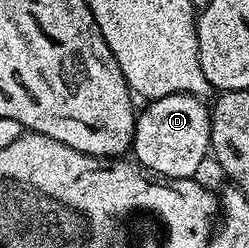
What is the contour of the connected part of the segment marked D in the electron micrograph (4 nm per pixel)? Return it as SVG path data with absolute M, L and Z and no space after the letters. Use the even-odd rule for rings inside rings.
M167 94L163 98L159 98L158 100L148 101L144 105L145 109L140 109L139 115L137 117L137 125L133 127L133 142L131 145L131 156L136 163L140 164L142 168L145 169L146 172L158 177L164 178L170 182L175 180L187 180L193 177L196 177L198 174L197 171L201 168L201 163L204 162L205 156L210 155L211 145L209 143L209 135L211 134L211 126L209 125L211 119L211 108L208 103L202 97L192 96L191 94Z

